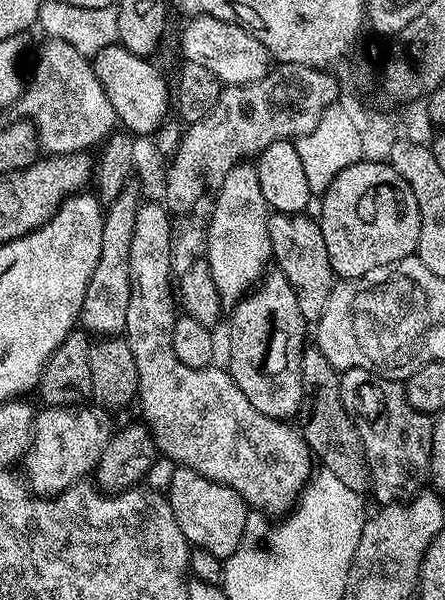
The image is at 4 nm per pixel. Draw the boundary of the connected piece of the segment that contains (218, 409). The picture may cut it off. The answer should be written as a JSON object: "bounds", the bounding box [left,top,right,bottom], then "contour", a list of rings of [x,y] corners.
{"bounds":[124,205,314,516],"contour":[[[141,205],[138,213],[136,213],[136,223],[134,224],[134,240],[130,244],[130,280],[132,281],[132,295],[130,296],[130,309],[126,311],[126,328],[124,334],[130,344],[130,352],[134,352],[134,364],[138,368],[138,380],[140,388],[138,391],[138,407],[144,413],[142,418],[143,425],[148,427],[148,431],[152,433],[152,439],[156,441],[157,451],[161,455],[164,454],[176,466],[185,466],[194,472],[198,472],[202,476],[206,476],[210,480],[214,480],[218,484],[226,484],[230,488],[234,488],[234,492],[238,492],[238,496],[242,496],[245,502],[253,511],[263,512],[268,516],[284,516],[291,511],[296,505],[300,494],[304,491],[304,487],[308,485],[308,479],[314,473],[314,455],[309,450],[304,435],[300,433],[295,425],[289,424],[287,421],[271,418],[270,416],[262,416],[262,412],[258,412],[258,408],[254,408],[254,404],[250,404],[250,400],[246,400],[246,395],[242,393],[242,388],[238,388],[238,384],[234,384],[231,374],[227,369],[218,368],[219,365],[213,364],[206,368],[186,368],[186,364],[182,364],[178,360],[178,356],[174,356],[174,348],[172,347],[172,326],[176,323],[178,317],[178,302],[174,297],[174,278],[172,282],[172,274],[174,275],[174,229],[172,230],[173,219],[170,217],[169,211],[163,205],[148,206]]]}

